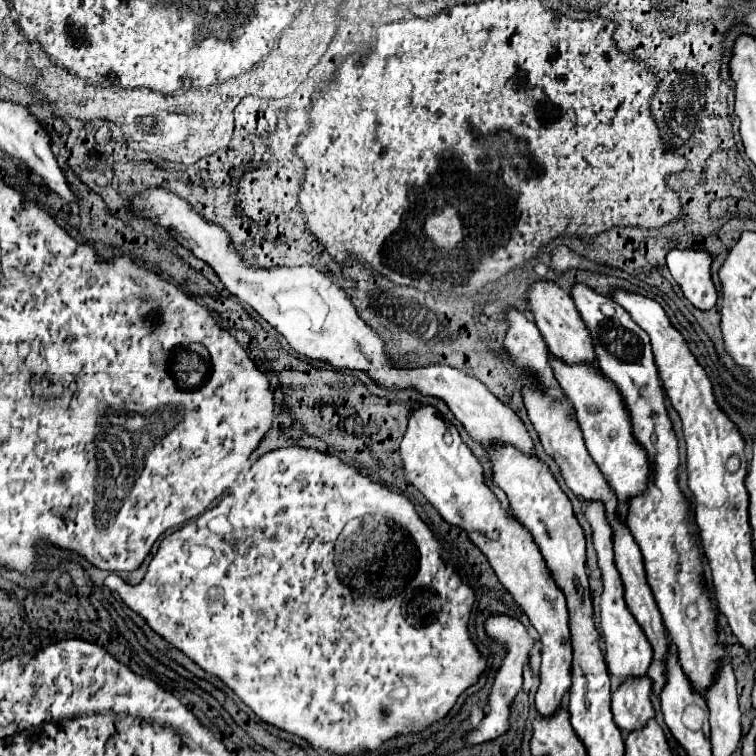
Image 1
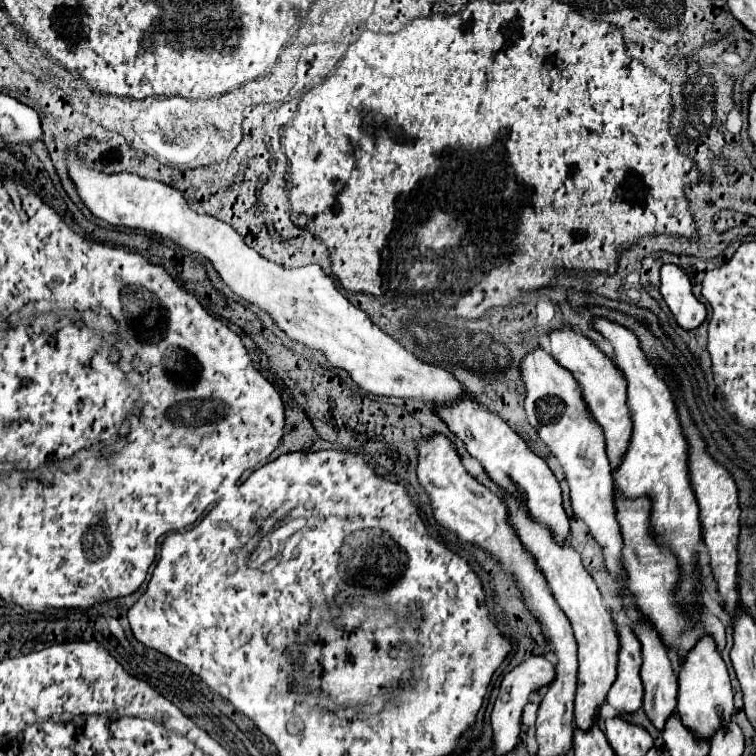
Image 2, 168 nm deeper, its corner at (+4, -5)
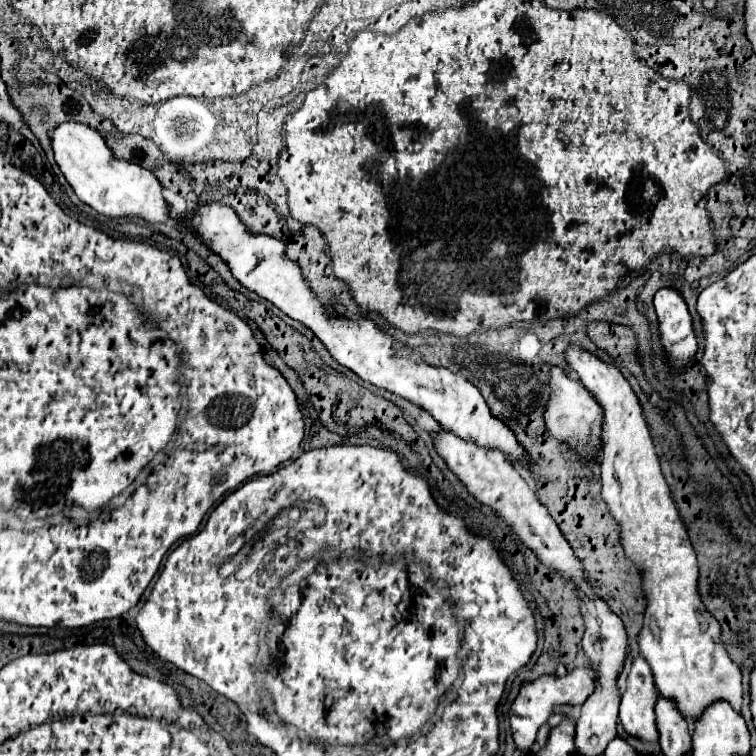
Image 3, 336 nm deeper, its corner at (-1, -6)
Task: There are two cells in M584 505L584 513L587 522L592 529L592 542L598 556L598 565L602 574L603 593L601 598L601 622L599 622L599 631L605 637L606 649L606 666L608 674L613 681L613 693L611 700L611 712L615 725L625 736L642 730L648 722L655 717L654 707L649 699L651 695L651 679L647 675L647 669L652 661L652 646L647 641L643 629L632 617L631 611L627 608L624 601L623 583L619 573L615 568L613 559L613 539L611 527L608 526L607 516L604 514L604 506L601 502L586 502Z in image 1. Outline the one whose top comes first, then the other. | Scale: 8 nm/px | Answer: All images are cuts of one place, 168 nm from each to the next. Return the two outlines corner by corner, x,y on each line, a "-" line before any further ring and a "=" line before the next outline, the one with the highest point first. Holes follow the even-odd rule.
586,502
584,505
584,513
587,522
592,529
592,542
598,556
598,565
602,574
603,593
601,598
601,622
599,622
599,631
605,637
606,649
606,666
608,674
613,681
613,688
627,681
628,678
642,678
647,675
647,669
652,661
652,646
647,641
643,629
640,629
639,624
632,617
631,611
627,608
627,603
624,601
623,583
619,573
615,568
613,559
613,539
611,527
608,526
607,516
604,514
604,506
601,502
=
648,676
628,678
613,688
610,710
615,725
625,736
642,730
654,719
656,713
649,699
651,692

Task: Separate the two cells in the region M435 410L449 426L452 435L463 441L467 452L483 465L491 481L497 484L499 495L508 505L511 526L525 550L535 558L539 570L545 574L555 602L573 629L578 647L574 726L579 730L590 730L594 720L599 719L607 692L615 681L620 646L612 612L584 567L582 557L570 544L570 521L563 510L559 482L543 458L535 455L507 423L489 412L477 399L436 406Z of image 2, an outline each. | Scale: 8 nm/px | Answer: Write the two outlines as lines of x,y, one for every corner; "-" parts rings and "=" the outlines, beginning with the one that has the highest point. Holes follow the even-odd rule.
477,399
436,406
435,410
449,426
452,435
457,435
459,440
463,441
471,457
483,465
486,474
497,484
499,490
520,498
530,519
550,528
559,544
570,542
570,521
563,510
561,487
543,458
535,455
507,423
489,412
=
499,490
504,502
508,505
511,526
521,539
527,552
535,558
539,570
545,574
551,594
555,602
569,621
577,642
578,680
576,697
574,699
574,726
579,730
590,730
594,720
599,719
599,713
606,700
617,674
619,652
618,630
612,623
611,610
604,603
601,592
589,572
584,567
582,557
570,544
559,544
554,539
554,532
543,524
535,523
527,514
527,508
520,498

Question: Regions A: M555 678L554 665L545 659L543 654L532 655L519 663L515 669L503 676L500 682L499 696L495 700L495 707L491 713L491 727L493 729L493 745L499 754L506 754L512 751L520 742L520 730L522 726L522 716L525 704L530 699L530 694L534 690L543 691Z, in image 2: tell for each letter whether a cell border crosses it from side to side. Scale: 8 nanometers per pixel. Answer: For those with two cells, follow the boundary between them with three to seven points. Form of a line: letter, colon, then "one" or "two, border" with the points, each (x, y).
A: one

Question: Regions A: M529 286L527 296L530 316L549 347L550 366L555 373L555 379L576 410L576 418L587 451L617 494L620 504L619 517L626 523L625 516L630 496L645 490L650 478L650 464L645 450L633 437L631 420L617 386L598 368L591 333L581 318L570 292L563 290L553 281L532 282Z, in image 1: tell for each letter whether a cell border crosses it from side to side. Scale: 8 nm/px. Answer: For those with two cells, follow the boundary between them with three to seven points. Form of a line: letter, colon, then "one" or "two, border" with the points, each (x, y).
A: two, border (550, 355), (552, 354), (569, 364), (583, 362), (597, 367)

